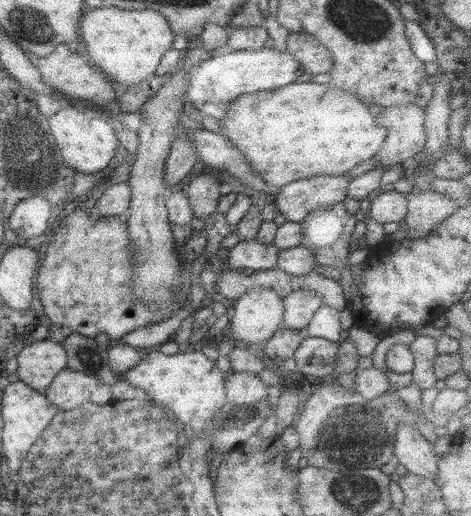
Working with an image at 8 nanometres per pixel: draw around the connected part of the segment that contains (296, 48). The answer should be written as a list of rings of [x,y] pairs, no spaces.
[[[289,32],[285,39],[285,49],[300,64],[300,70],[311,77],[327,73],[332,65],[328,50],[311,35]]]

